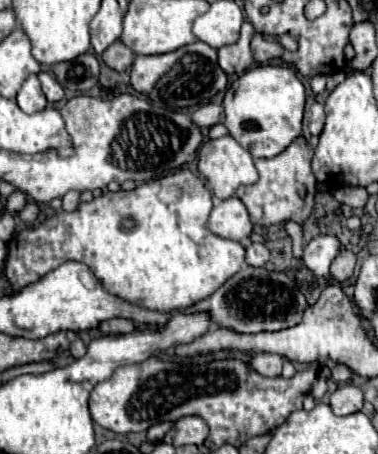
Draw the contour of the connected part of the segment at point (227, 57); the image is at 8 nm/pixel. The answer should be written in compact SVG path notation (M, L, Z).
M244 23L240 39L234 45L224 45L218 49L218 65L228 75L234 75L234 73L240 75L254 63L254 57L250 51L252 35L254 35L254 27L250 27L250 23Z

